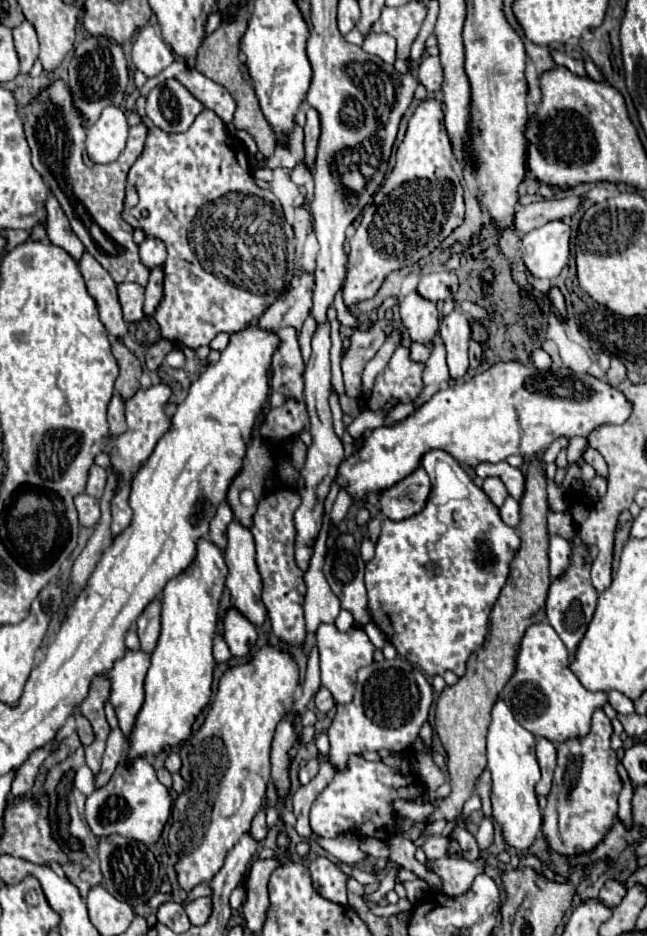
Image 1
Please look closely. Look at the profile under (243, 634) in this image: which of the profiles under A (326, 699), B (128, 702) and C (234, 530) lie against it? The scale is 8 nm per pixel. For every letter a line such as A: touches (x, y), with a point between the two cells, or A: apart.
A: apart
B: apart
C: touches (245, 617)

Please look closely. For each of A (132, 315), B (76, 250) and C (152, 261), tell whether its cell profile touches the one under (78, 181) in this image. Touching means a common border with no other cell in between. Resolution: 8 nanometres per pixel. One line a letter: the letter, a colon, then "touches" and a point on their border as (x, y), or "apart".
A: touches (132, 281)
B: touches (68, 219)
C: touches (141, 259)

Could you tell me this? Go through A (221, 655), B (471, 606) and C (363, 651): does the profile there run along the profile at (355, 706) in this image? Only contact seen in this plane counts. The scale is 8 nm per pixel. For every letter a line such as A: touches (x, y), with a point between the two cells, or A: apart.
A: apart
B: touches (416, 666)
C: touches (356, 684)

